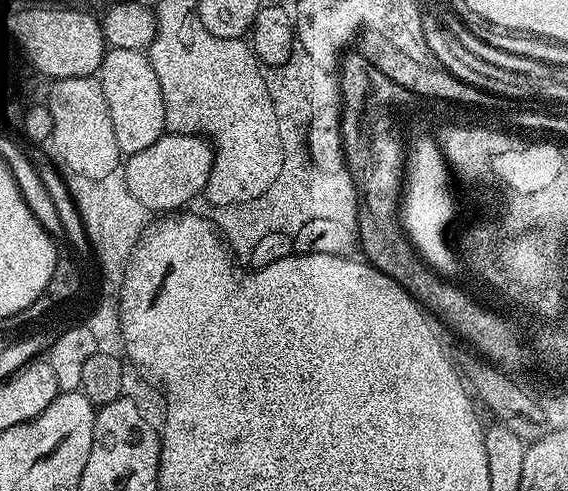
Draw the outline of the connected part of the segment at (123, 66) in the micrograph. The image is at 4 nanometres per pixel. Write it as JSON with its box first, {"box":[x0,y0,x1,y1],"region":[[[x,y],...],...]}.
{"box":[98,48,166,157],"region":[[[108,48],[100,64],[98,79],[106,94],[110,122],[114,122],[114,138],[118,138],[118,146],[125,157],[153,145],[164,135],[166,106],[162,86],[158,86],[158,74],[154,74],[154,66],[144,52]]]}

